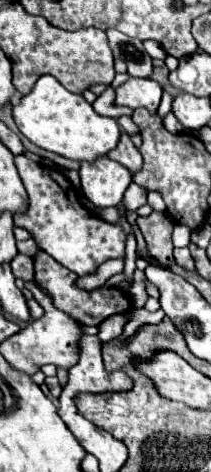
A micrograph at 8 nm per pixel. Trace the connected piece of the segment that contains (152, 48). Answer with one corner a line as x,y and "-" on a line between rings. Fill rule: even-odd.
146,40
143,42
145,52
153,59
164,60
167,57
167,53
161,48
161,46
152,40

